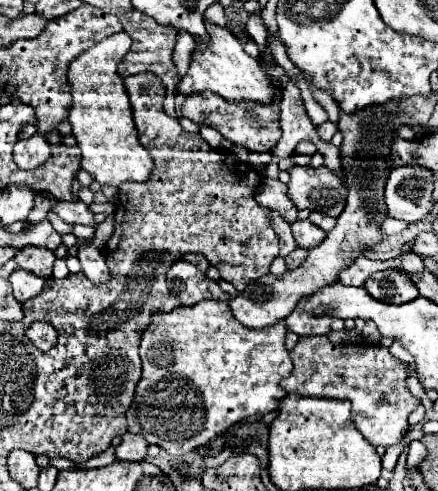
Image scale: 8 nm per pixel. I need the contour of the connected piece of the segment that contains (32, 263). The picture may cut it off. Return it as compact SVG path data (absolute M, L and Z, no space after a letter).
M36 246L22 248L16 254L18 268L34 272L34 274L38 274L42 278L50 278L52 276L54 260L56 260L56 256L54 256L52 250L48 250L48 248L36 248Z

